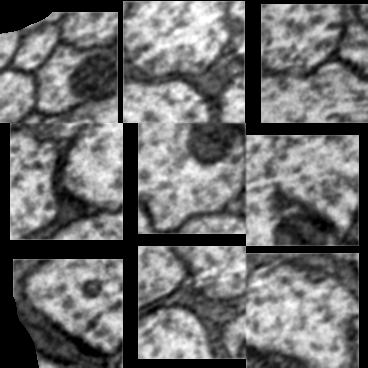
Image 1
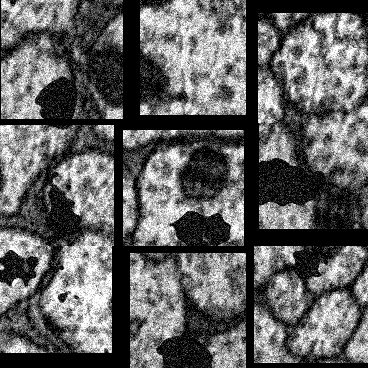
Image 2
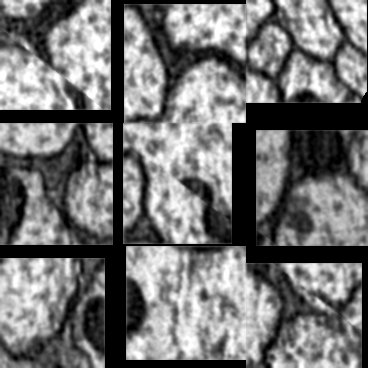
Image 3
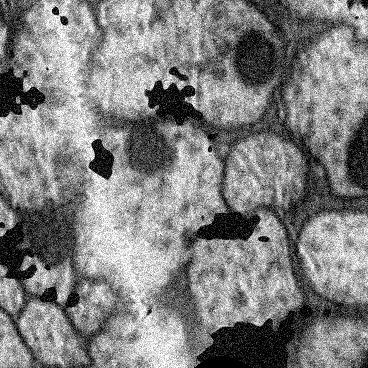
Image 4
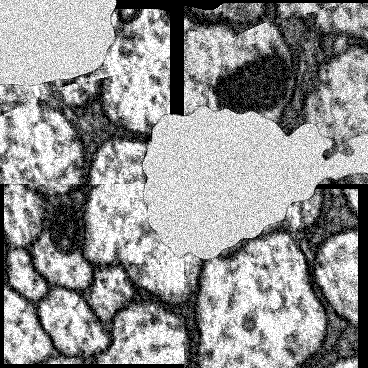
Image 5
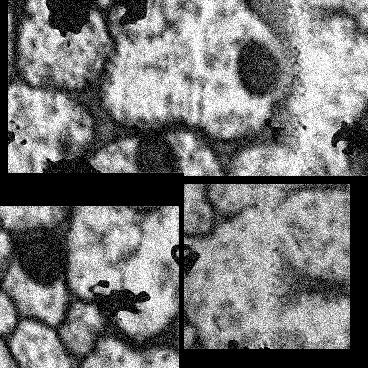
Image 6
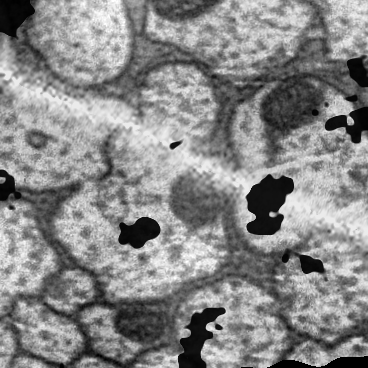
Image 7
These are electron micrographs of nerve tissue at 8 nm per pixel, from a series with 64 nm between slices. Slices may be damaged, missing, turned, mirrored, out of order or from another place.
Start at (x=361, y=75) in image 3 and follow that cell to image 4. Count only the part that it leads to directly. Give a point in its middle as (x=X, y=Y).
(x=5, y=289)

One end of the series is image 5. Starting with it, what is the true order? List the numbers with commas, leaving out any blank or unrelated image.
5, 2, 7, 1, 4, 6, 3

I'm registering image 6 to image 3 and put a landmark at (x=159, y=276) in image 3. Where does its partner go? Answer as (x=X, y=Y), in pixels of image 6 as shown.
(x=221, y=95)

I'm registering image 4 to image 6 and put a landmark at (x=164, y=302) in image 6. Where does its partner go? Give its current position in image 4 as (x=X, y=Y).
(x=165, y=259)

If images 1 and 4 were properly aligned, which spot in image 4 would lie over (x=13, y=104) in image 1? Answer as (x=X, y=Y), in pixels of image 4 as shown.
(x=52, y=327)

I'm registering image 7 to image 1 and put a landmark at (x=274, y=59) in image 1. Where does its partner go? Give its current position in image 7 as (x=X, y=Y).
(x=295, y=264)

